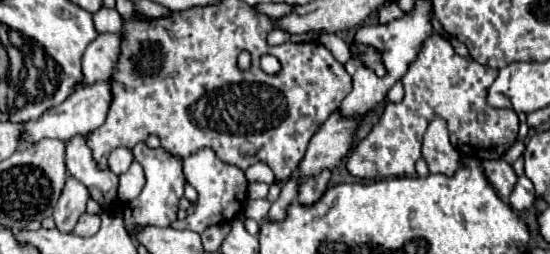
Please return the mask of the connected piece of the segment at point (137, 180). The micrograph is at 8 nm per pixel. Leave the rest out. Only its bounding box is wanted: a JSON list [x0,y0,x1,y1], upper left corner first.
[118,160,146,202]

